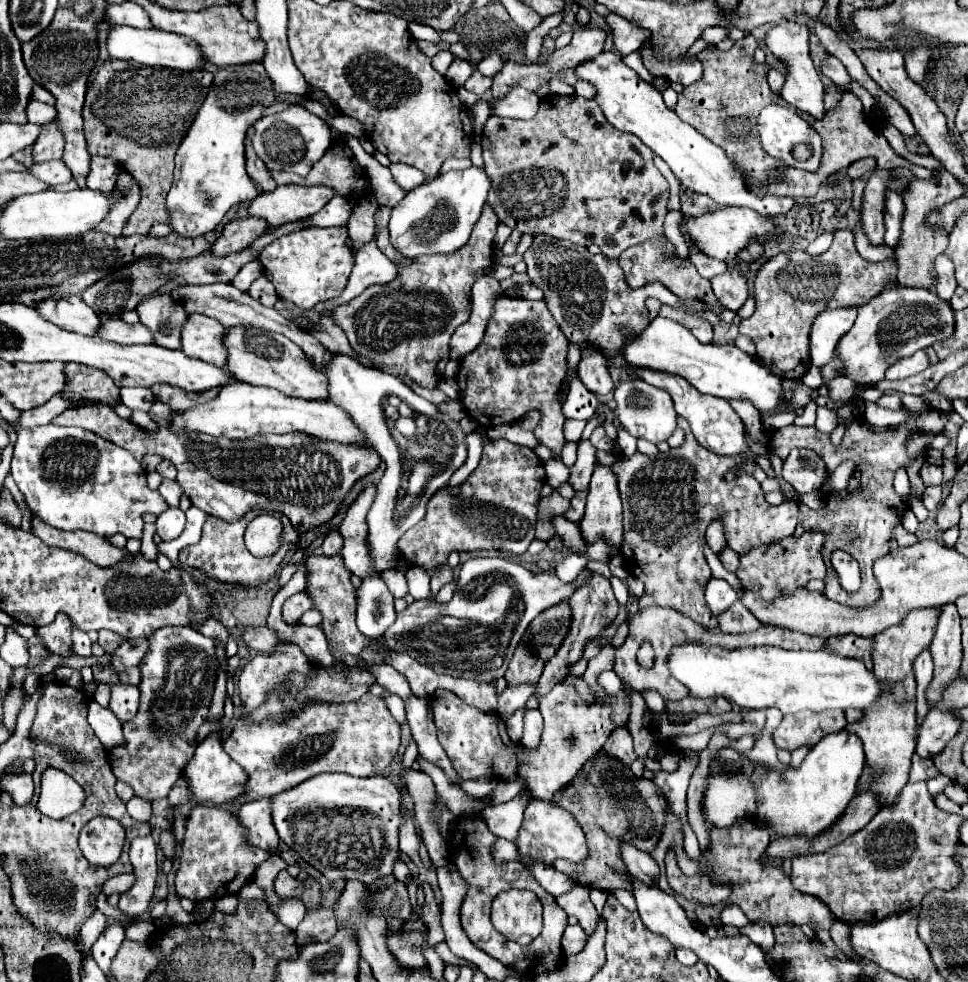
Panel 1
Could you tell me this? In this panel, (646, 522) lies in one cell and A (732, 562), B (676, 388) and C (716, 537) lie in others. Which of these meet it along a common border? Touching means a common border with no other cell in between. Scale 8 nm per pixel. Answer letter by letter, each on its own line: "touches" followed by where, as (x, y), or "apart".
A: touches (732, 549)
B: touches (696, 438)
C: touches (723, 529)

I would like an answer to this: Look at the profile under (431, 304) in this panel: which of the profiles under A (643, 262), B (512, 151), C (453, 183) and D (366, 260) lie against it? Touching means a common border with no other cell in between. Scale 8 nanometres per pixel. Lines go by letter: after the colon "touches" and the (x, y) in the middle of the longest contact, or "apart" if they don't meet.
A: apart
B: touches (494, 211)
C: touches (460, 247)
D: touches (376, 283)

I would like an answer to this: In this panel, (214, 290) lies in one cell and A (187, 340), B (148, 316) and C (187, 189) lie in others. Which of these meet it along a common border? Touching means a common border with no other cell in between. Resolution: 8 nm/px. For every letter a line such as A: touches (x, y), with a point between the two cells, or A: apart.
A: touches (209, 316)
B: touches (174, 297)
C: apart

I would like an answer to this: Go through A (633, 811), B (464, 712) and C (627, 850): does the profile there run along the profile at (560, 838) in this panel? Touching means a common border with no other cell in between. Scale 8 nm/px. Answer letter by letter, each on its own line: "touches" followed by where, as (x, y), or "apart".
A: touches (583, 833)
B: touches (541, 798)
C: apart

